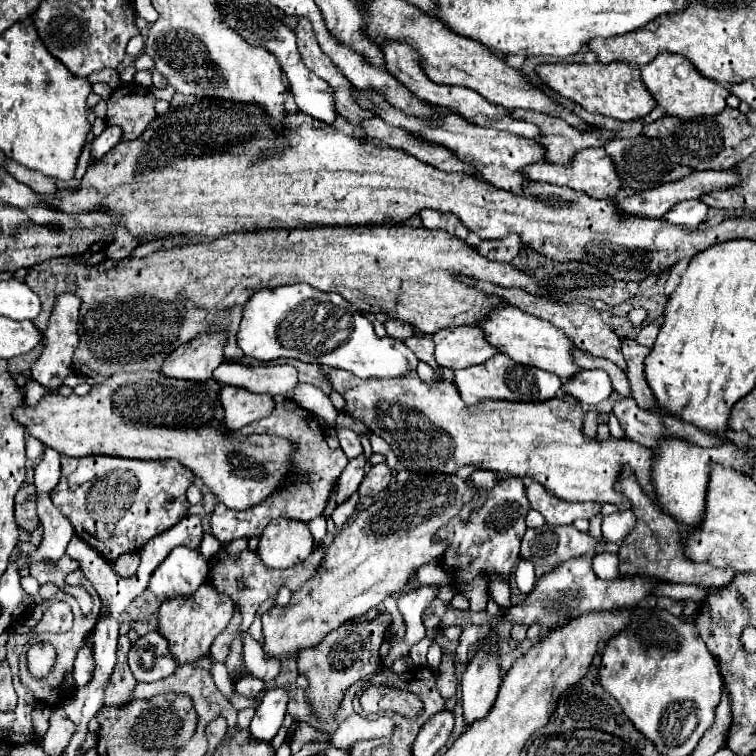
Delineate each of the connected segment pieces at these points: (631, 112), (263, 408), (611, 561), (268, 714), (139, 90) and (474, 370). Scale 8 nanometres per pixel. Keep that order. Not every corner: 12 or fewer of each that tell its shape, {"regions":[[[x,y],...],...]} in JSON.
{"regions":[[[541,64],[537,76],[587,112],[631,122],[657,104],[639,68]],[[223,386],[225,426],[269,416],[275,400],[237,386]],[[611,552],[595,554],[593,572],[601,580],[627,578],[619,574],[619,560]],[[285,688],[265,692],[249,738],[271,742],[285,718]],[[123,84],[107,102],[107,124],[135,140],[155,114],[155,96]],[[505,354],[455,370],[465,404],[483,398],[543,402],[555,374]]]}

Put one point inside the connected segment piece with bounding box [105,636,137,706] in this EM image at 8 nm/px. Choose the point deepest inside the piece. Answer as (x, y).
(121, 680)

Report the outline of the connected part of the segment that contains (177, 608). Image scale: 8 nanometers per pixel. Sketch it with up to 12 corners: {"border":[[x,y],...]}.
{"border":[[205,582],[167,598],[159,632],[177,664],[209,654],[233,600]]}

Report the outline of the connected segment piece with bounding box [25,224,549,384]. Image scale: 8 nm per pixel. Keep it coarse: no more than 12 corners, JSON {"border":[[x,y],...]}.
{"border":[[443,230],[237,232],[143,258],[53,258],[81,296],[73,370],[159,370],[263,288],[305,282],[425,334],[549,296]]}

